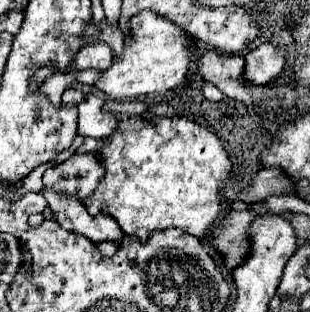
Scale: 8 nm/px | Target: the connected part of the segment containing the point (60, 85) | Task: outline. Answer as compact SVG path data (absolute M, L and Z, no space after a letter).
M72 70L72 72L64 72L64 74L54 74L46 80L42 92L52 100L52 104L60 104L60 98L62 98L62 92L72 86L76 82L76 76L78 76L80 70Z

